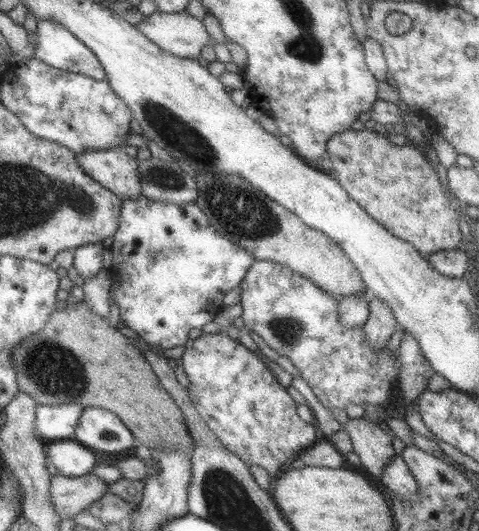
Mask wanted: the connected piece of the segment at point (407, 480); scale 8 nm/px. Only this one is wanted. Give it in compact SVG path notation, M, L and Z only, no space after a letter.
M397 457L391 460L381 474L381 482L385 487L392 491L395 496L399 495L403 500L409 500L419 492L419 487L409 471L408 465L403 460L403 457Z

